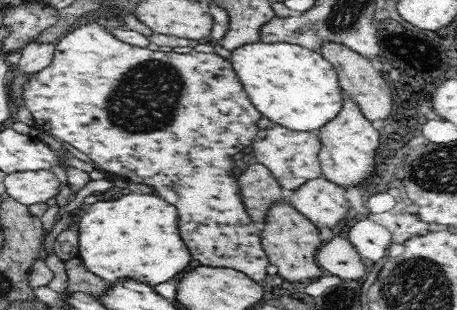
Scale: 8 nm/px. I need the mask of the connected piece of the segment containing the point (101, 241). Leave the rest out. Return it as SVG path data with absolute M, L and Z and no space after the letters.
M125 191L125 195L118 200L103 200L98 201L95 204L90 204L85 207L85 211L82 214L82 218L79 221L79 257L82 259L85 267L96 274L96 276L100 276L100 278L114 278L116 274L116 278L124 278L124 277L132 277L136 276L136 278L146 278L146 282L152 282L152 285L156 288L158 284L166 282L166 280L172 280L178 272L182 272L190 262L192 262L193 258L190 256L190 252L188 252L188 248L186 248L186 244L184 244L184 240L180 238L181 232L178 232L178 227L180 224L181 218L179 218L179 211L173 204L166 202L165 199L160 199L158 196L152 196L152 194L133 194L131 192Z

